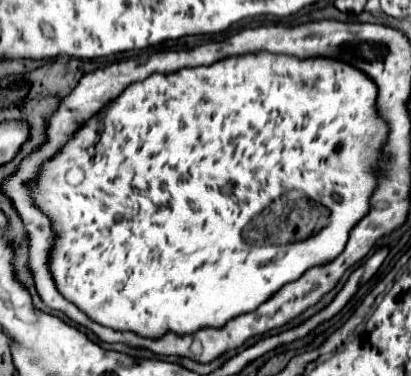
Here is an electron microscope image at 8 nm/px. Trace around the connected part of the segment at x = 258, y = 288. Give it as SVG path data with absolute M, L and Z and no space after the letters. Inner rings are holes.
M273 53L233 57L219 61L213 67L193 67L171 75L151 75L141 83L129 85L125 93L121 93L121 97L103 111L103 133L85 123L85 127L79 129L79 133L61 149L61 153L43 165L41 179L33 187L37 203L51 215L57 231L49 263L57 289L93 321L121 331L135 331L145 337L161 337L165 331L185 335L205 325L221 327L229 319L257 309L257 305L267 301L281 285L295 281L301 277L301 273L305 273L305 269L319 265L319 261L331 261L337 253L341 253L349 229L353 229L353 225L369 211L369 197L375 189L375 169L387 133L387 125L377 117L375 99L375 83L351 65L341 61L325 61L321 57L273 57ZM293 189L301 193L279 199L283 193ZM305 227L313 231L307 239L301 239Z

